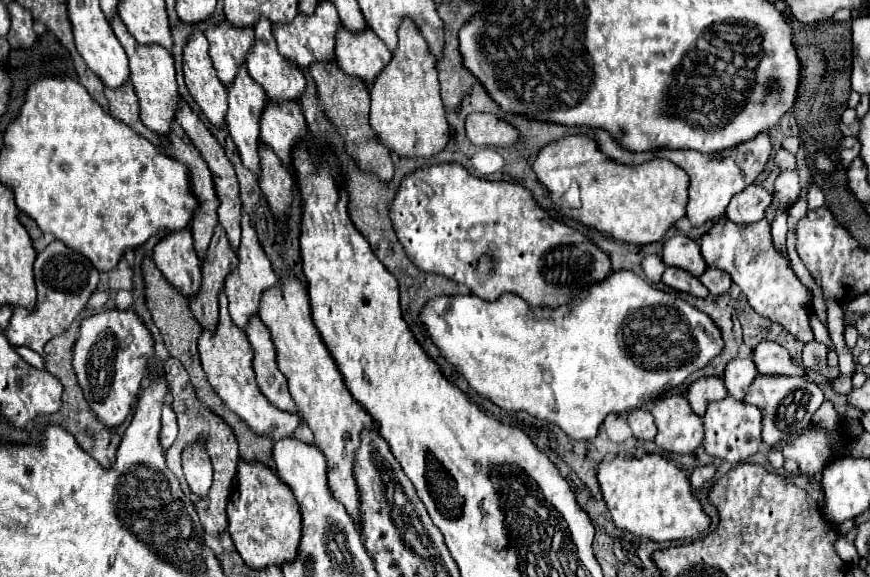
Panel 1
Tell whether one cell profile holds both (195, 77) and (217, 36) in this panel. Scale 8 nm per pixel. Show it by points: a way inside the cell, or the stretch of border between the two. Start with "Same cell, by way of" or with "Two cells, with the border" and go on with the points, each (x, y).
Two cells, with the border (205, 32), (209, 43), (210, 57), (212, 57), (214, 62), (218, 79), (227, 88)

